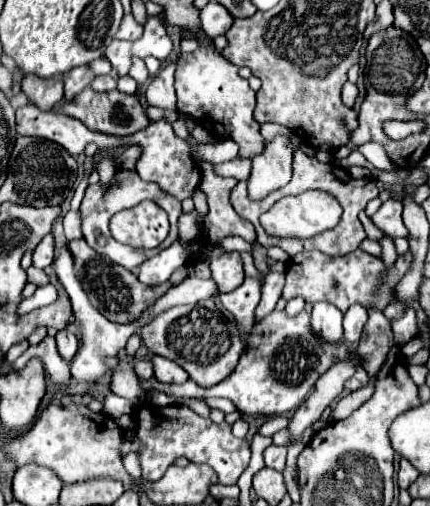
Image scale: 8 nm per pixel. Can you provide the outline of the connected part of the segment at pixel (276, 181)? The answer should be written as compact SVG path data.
M277 136L271 140L263 154L251 160L251 176L247 180L247 192L251 200L263 200L267 194L283 188L291 180L293 146L289 138Z

